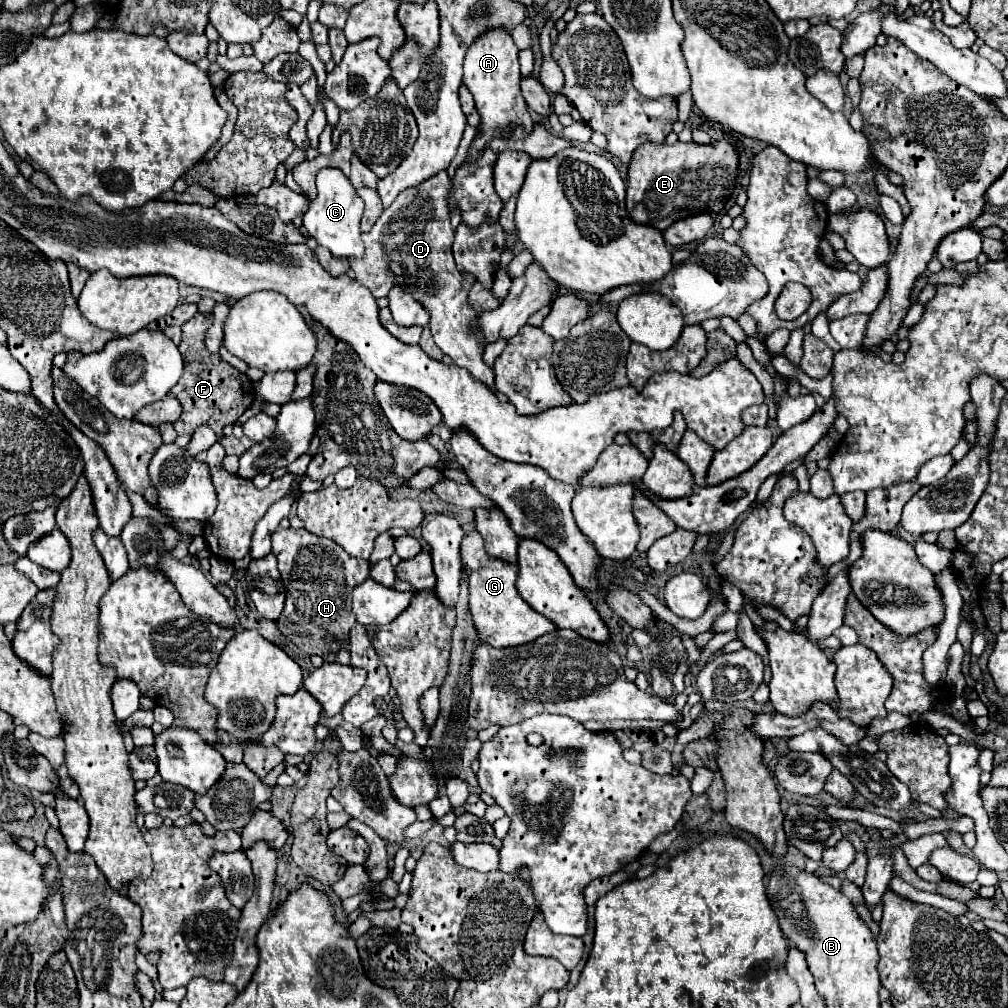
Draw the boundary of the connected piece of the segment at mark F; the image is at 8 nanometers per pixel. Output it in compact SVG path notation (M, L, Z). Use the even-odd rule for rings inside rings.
M197 313L187 323L181 325L183 339L179 343L179 351L185 359L185 371L177 381L177 385L171 389L171 393L179 399L183 407L181 417L173 423L179 435L193 433L195 427L207 423L217 433L217 437L221 437L223 427L235 423L245 413L245 409L255 401L253 381L247 375L233 369L229 363L225 363L219 355L211 355L205 349L203 335L211 327L211 323L213 323L211 313Z

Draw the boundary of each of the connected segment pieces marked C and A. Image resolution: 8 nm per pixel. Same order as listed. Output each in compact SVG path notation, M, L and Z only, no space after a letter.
M325 167L317 173L317 197L311 201L309 211L303 215L303 225L307 233L323 247L327 247L335 257L361 257L363 255L363 241L359 221L363 215L363 199L351 187L351 181L333 167Z
M493 29L489 33L485 33L483 39L477 39L465 55L463 83L471 91L471 95L475 99L475 109L481 117L477 135L469 147L467 163L475 163L475 159L479 159L479 155L483 153L487 143L491 139L495 139L495 135L503 137L503 133L505 133L505 137L507 137L507 135L511 135L511 131L515 127L523 127L523 131L527 131L527 135L529 135L529 131L535 125L531 113L527 111L523 93L519 91L521 75L519 75L517 53L519 53L519 49L515 47L511 33L507 33L503 29Z

